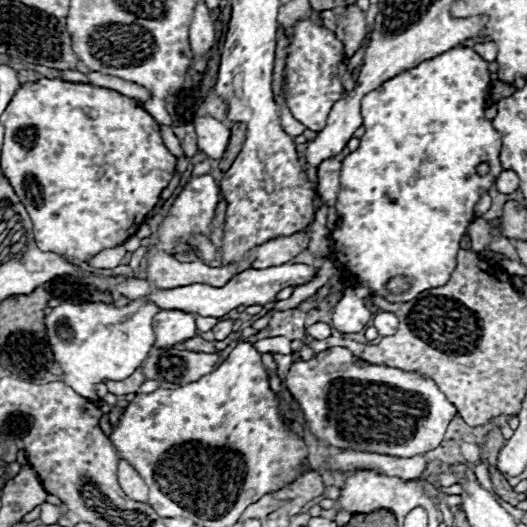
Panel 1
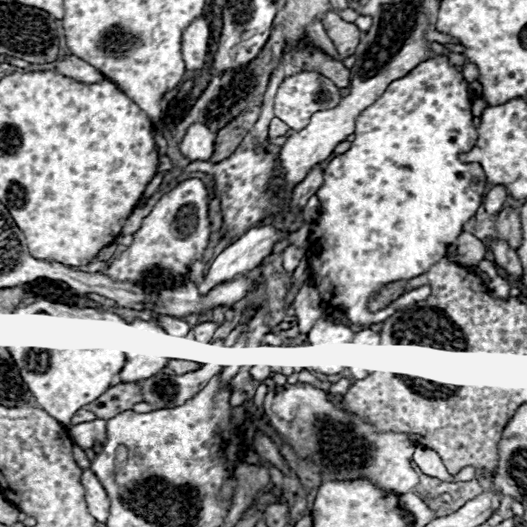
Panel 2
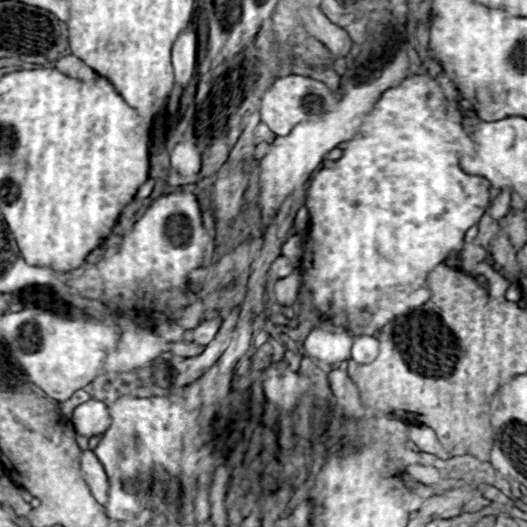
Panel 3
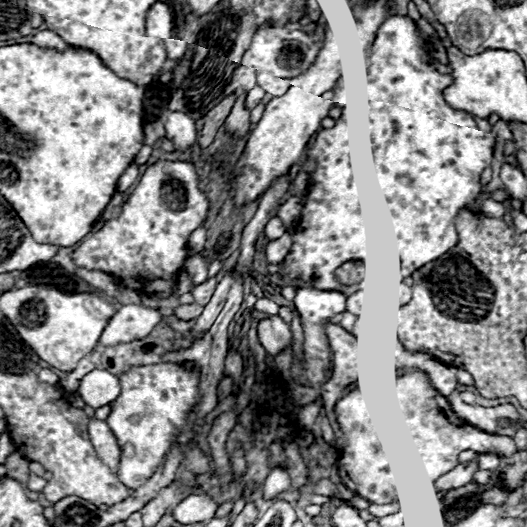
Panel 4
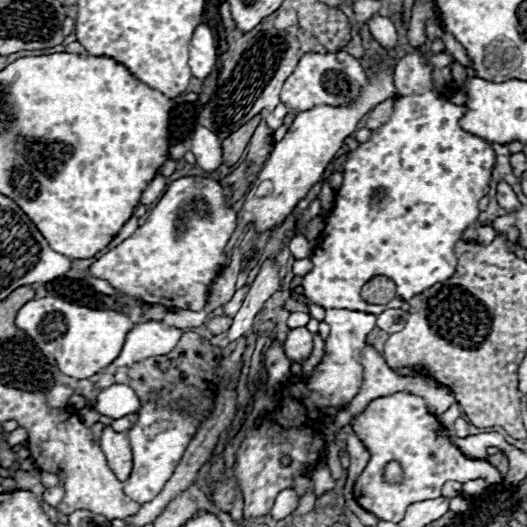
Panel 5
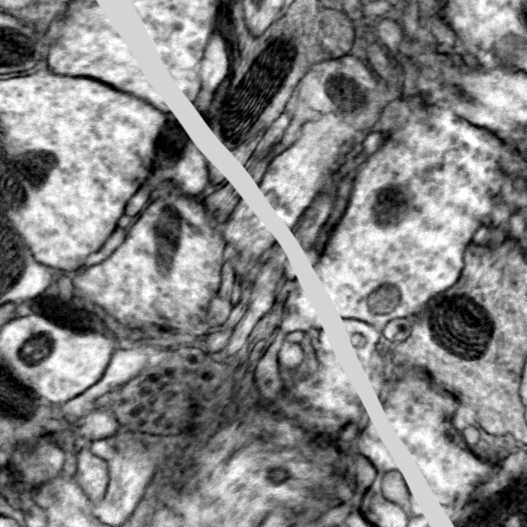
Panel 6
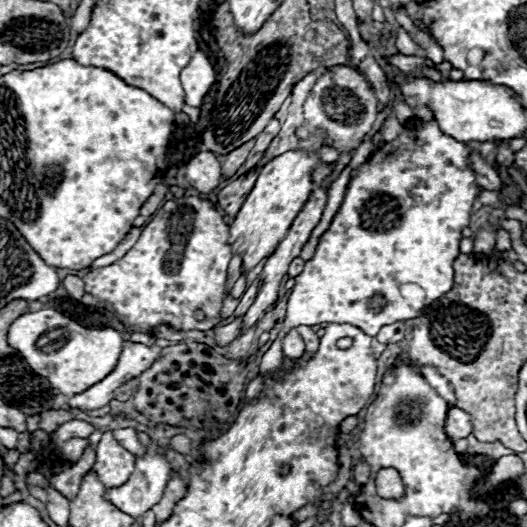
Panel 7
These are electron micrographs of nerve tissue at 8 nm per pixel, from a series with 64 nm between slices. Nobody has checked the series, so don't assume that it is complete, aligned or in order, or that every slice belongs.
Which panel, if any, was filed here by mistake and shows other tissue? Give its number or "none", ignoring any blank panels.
none

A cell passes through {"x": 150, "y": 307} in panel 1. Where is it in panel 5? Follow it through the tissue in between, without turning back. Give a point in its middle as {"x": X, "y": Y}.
{"x": 93, "y": 340}

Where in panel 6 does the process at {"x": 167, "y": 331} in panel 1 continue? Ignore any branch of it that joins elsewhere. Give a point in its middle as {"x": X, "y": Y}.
{"x": 125, "y": 366}

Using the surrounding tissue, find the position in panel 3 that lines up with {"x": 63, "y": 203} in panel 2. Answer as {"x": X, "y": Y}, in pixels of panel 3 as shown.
{"x": 55, "y": 199}

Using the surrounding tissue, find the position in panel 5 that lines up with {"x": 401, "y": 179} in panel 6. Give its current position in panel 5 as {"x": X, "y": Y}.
{"x": 389, "y": 177}

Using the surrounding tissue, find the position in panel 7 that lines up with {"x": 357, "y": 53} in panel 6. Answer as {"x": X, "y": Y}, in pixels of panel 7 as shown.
{"x": 351, "y": 63}

